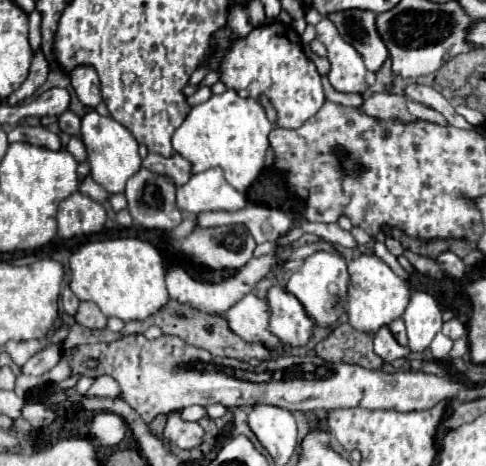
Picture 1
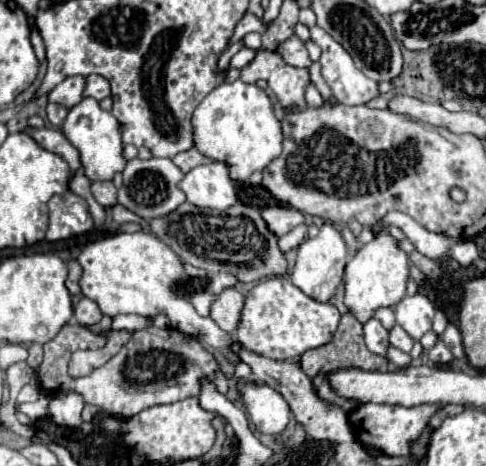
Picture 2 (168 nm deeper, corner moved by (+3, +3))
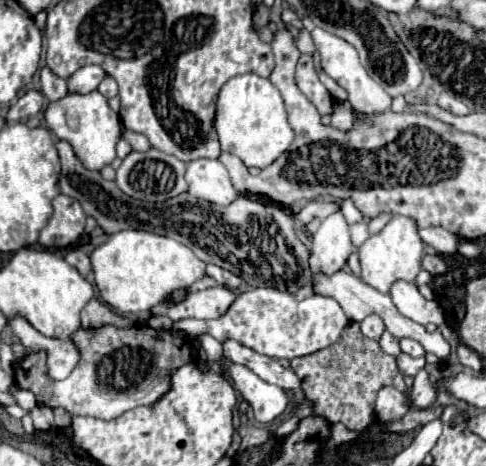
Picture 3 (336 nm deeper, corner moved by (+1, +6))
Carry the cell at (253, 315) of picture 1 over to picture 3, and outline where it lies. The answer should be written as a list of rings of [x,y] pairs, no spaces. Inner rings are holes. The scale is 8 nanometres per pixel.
[[[215,286],[199,292],[187,294],[185,300],[177,304],[159,304],[155,306],[155,314],[165,314],[171,320],[183,320],[183,318],[219,318],[223,316],[229,306],[235,302],[237,294],[225,286]]]

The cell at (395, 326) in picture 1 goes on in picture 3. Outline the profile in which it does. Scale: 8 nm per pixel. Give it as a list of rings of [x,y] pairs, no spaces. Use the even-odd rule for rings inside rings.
[[[401,338],[399,344],[401,344],[401,352],[405,352],[405,354],[409,354],[413,358],[419,358],[419,356],[425,354],[423,346],[417,340],[413,340],[413,338]]]

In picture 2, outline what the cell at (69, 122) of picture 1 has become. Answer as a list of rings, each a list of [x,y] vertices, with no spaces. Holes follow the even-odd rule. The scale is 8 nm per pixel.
[[[49,103],[49,105],[47,105],[47,117],[49,117],[49,121],[51,121],[53,125],[59,127],[59,125],[63,123],[65,115],[67,115],[67,107],[55,105],[55,103]]]

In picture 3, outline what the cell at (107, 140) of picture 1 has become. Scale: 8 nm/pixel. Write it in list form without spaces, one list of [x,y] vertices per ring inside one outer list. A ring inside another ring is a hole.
[[[97,90],[85,96],[67,94],[65,98],[49,104],[45,112],[45,122],[57,138],[67,140],[73,146],[75,156],[81,160],[85,168],[103,170],[115,160],[115,146],[121,138],[121,120],[119,114],[109,108],[107,98],[101,96]]]

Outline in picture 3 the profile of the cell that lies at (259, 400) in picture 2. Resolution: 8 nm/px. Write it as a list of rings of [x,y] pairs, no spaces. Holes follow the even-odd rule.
[[[231,364],[229,376],[233,378],[235,388],[241,392],[241,396],[253,408],[255,420],[259,420],[261,424],[269,424],[285,412],[287,394],[283,388],[261,380],[255,372],[251,372],[249,368],[245,368],[241,364]]]

